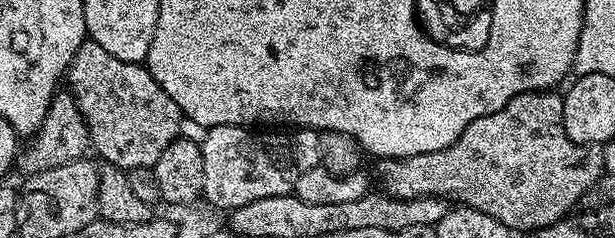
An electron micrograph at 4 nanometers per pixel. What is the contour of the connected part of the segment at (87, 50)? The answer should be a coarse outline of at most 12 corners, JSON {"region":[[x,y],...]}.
{"region":[[88,38],[64,80],[93,151],[153,168],[184,118],[142,64]]}

